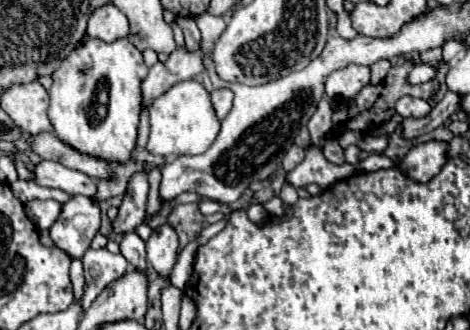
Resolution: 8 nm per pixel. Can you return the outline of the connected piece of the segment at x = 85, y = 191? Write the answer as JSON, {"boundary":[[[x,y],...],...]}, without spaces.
{"boundary":[[[41,160],[39,164],[35,164],[33,174],[35,174],[35,184],[39,186],[59,188],[67,194],[81,194],[81,196],[95,194],[95,182],[87,174],[65,168],[63,164],[53,160]]]}

